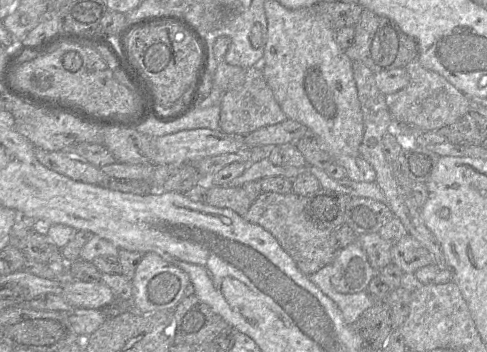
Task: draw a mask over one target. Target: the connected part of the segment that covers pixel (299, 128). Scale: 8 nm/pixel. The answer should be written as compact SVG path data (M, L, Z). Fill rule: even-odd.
M286 119L275 125L264 126L244 136L249 148L265 145L295 143L303 137L314 137L313 132L305 125Z

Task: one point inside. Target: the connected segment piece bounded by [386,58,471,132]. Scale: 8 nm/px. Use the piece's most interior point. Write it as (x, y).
(429, 102)

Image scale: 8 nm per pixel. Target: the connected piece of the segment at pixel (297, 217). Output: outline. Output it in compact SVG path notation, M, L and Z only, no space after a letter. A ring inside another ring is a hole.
M262 192L251 204L244 218L270 232L283 250L294 260L307 277L331 264L339 252L334 231L321 230L305 214L305 197L293 192L279 194Z

